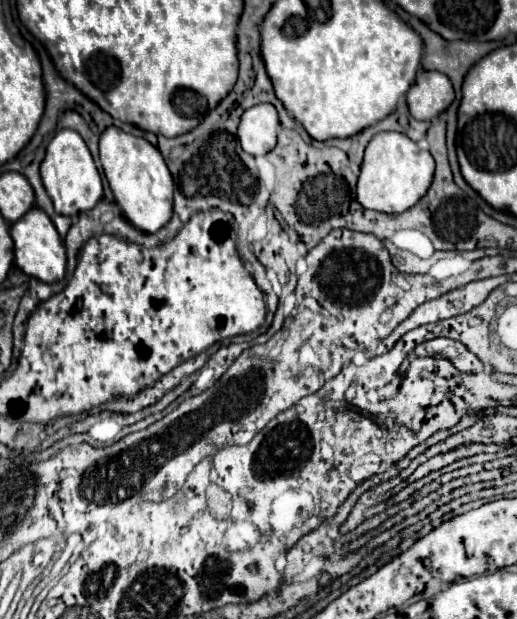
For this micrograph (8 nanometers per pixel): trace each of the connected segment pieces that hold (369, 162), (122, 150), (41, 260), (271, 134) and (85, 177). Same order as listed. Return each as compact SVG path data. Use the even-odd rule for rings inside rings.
M400 132L376 134L364 154L362 172L358 178L358 202L364 208L400 214L412 208L430 188L434 178L434 158L428 150L422 150L414 140Z
M110 126L100 136L100 164L124 216L142 232L156 232L172 218L174 182L160 150L148 140Z
M38 206L30 208L18 222L12 224L10 236L14 240L14 256L20 270L24 270L28 276L34 276L46 284L52 284L64 278L66 274L64 242L56 232L56 226L52 224L52 220L48 220L48 216L44 216L44 212L40 212Z
M256 104L242 114L238 126L238 138L244 152L260 156L276 146L276 136L280 130L278 112L272 104Z
M60 130L52 142L48 144L46 150L46 158L40 166L40 174L42 174L42 182L46 182L46 192L54 202L54 208L58 214L62 216L76 216L80 212L86 212L90 208L94 208L102 196L104 196L104 188L102 188L102 178L100 172L92 160L92 154L86 146L86 142L82 140L82 136L76 130Z

